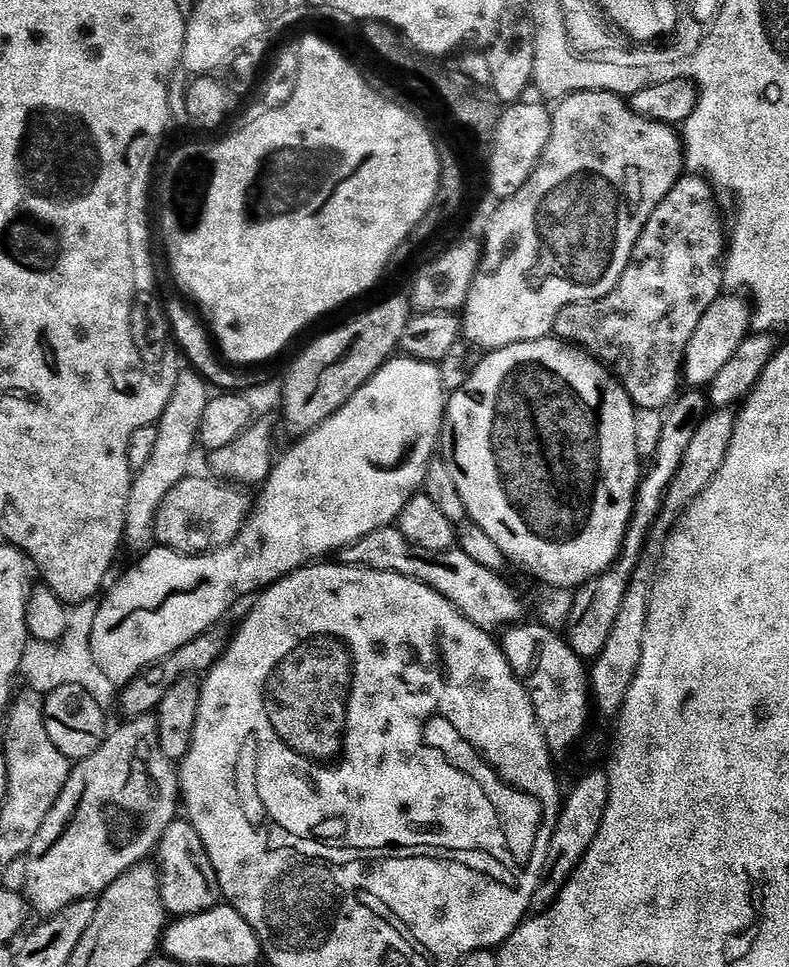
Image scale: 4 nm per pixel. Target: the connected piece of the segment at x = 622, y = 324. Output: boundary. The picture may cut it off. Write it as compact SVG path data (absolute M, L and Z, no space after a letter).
M681 175L646 222L634 246L628 269L622 274L616 289L601 300L566 306L556 319L555 339L592 353L614 373L637 409L664 410L675 401L681 391L686 346L690 346L690 338L694 338L702 314L706 314L725 291L726 224L724 228L716 195L717 189L703 175Z

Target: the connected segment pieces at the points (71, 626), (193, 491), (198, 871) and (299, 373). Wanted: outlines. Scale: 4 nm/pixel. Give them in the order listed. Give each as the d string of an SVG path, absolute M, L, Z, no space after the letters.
M88 600L85 603L73 605L67 616L67 630L63 638L58 643L46 643L38 640L29 639L26 650L23 652L23 662L20 663L21 677L26 678L27 684L33 691L41 694L53 692L60 686L76 686L81 685L84 690L91 696L94 696L95 702L102 706L105 712L111 711L118 702L118 688L114 685L106 674L102 673L101 668L98 666L94 659L93 654L93 630L94 621L97 617L98 610L100 609L100 600Z
M189 474L174 486L174 490L170 490L170 494L166 494L152 531L159 547L183 552L185 556L198 556L234 542L248 520L250 500L244 497L247 495L239 487L207 479Z
M177 818L164 832L158 845L160 856L160 881L158 887L164 903L164 911L173 917L197 916L217 907L220 884L212 869L210 858L198 838L198 830L187 819Z
M407 295L392 296L373 312L350 321L345 328L336 328L318 337L293 362L292 369L282 376L282 424L292 437L308 435L319 424L326 423L381 366L397 355L402 334L406 334L406 326L413 315L414 309Z

